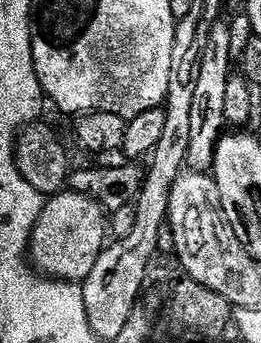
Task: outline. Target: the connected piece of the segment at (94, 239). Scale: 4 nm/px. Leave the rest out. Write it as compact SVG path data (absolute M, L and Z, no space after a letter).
M61 191L49 196L44 203L44 209L36 226L32 228L32 243L30 246L30 261L41 274L47 275L58 281L83 283L94 271L94 263L98 263L100 254L106 248L106 240L110 233L110 225L106 220L106 210L92 197L73 191Z

